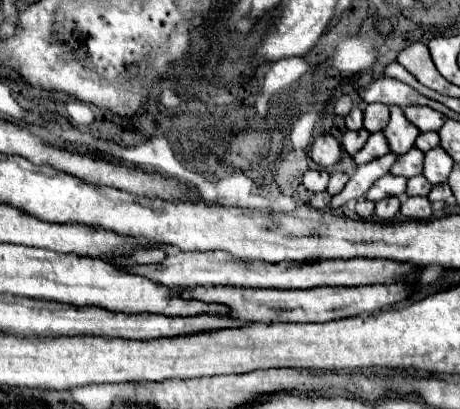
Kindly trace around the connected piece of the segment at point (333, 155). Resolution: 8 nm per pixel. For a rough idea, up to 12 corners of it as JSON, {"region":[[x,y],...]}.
{"region":[[323,133],[309,155],[317,165],[331,167],[341,159],[341,145]]}

